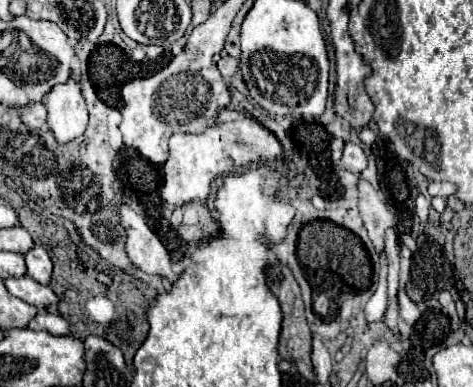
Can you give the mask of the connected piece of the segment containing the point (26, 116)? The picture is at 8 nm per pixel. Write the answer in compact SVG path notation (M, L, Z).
M45 104L27 106L27 108L23 108L23 112L21 112L21 120L23 120L29 128L35 128L35 130L45 124L45 116L47 116Z

